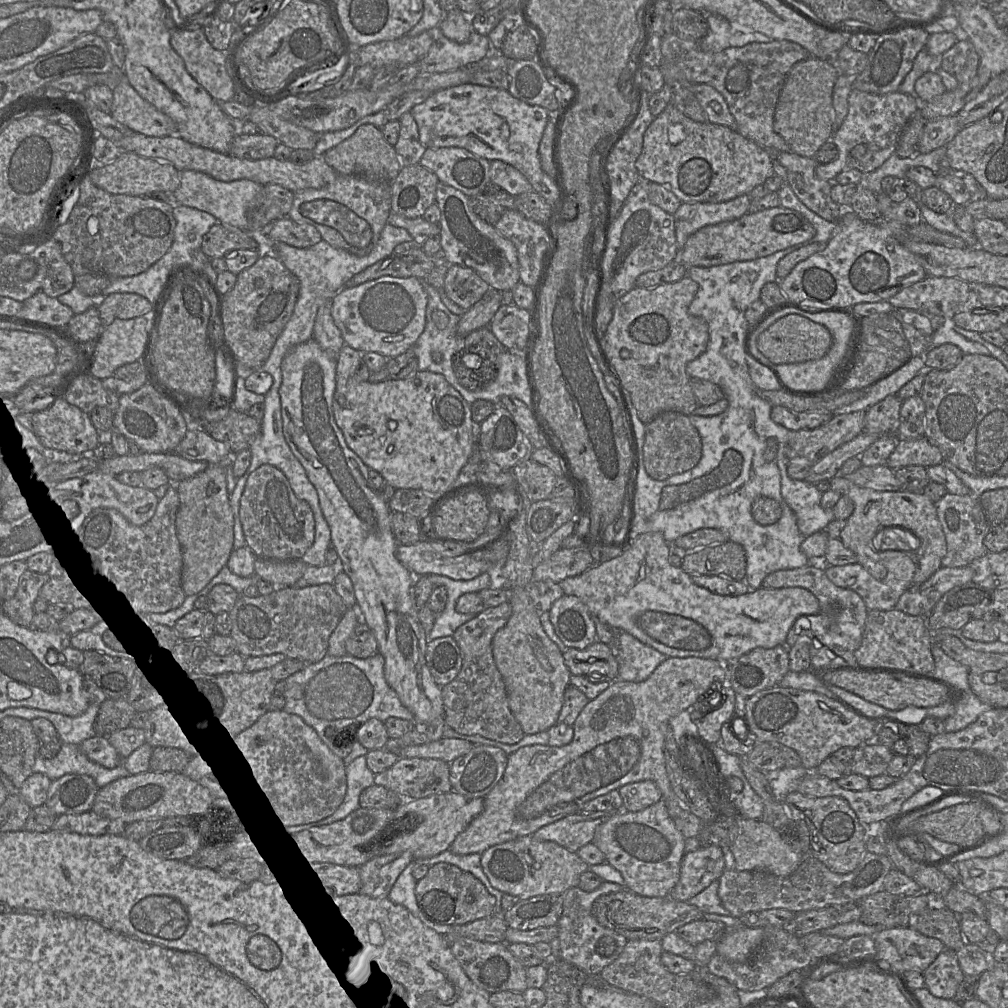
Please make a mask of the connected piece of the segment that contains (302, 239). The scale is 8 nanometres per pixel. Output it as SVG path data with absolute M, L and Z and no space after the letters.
M289 217L274 221L266 230L272 242L282 242L298 248L308 248L322 240L319 231L312 225L297 223Z

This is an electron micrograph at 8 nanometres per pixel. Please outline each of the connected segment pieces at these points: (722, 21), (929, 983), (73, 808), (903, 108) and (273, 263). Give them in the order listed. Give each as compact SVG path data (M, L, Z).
M705 14L707 34L698 40L705 52L720 52L730 47L742 47L753 42L767 43L773 39L753 28L731 22L717 14Z
M943 950L922 973L925 987L936 997L954 999L965 974L955 951Z
M65 774L51 782L45 805L56 816L89 811L98 789L94 779L89 775Z
M852 89L848 98L848 113L831 139L836 144L838 156L827 164L818 163L816 176L834 181L845 170L857 169L868 174L879 168L896 152L899 137L911 116L919 109L919 98L896 91L876 95Z
M263 252L252 266L237 275L235 285L224 295L222 317L224 338L238 361L240 373L260 370L268 359L293 314L299 290L297 277L270 252Z

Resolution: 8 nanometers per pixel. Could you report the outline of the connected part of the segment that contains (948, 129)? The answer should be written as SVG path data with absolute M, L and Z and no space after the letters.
M957 115L928 121L923 129L918 152L926 154L946 146L962 128Z

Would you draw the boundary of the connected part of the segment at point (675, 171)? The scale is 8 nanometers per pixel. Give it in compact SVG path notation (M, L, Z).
M671 102L645 130L642 151L635 162L641 179L667 187L682 203L719 203L749 194L773 173L773 154L745 138L737 130L710 122L696 122L682 114Z

